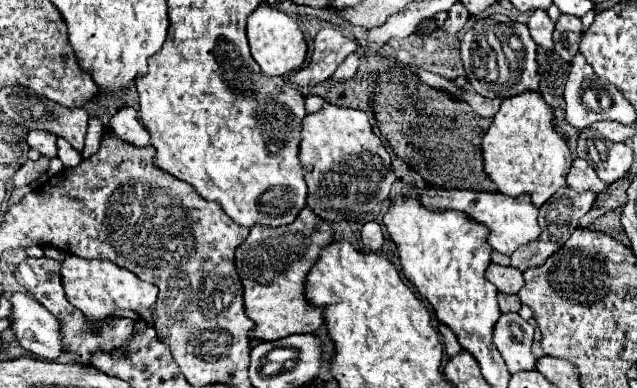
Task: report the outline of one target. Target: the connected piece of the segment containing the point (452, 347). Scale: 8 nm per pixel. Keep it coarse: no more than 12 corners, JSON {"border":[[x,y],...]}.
{"border":[[440,324],[444,350],[448,356],[458,354],[462,348],[454,332]]}

